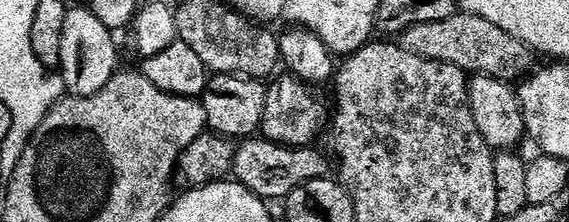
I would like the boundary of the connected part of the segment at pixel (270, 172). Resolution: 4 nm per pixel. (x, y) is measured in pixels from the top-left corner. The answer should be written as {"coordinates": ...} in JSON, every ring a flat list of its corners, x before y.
{"coordinates":[[248,138,241,144,244,145,239,145,236,148,236,157,232,163,235,183,241,184,243,188,250,190,265,202,273,202,272,200,283,201,298,186,302,186,311,180,323,180,329,175,328,160,319,152,319,147,287,148,263,138]]}

